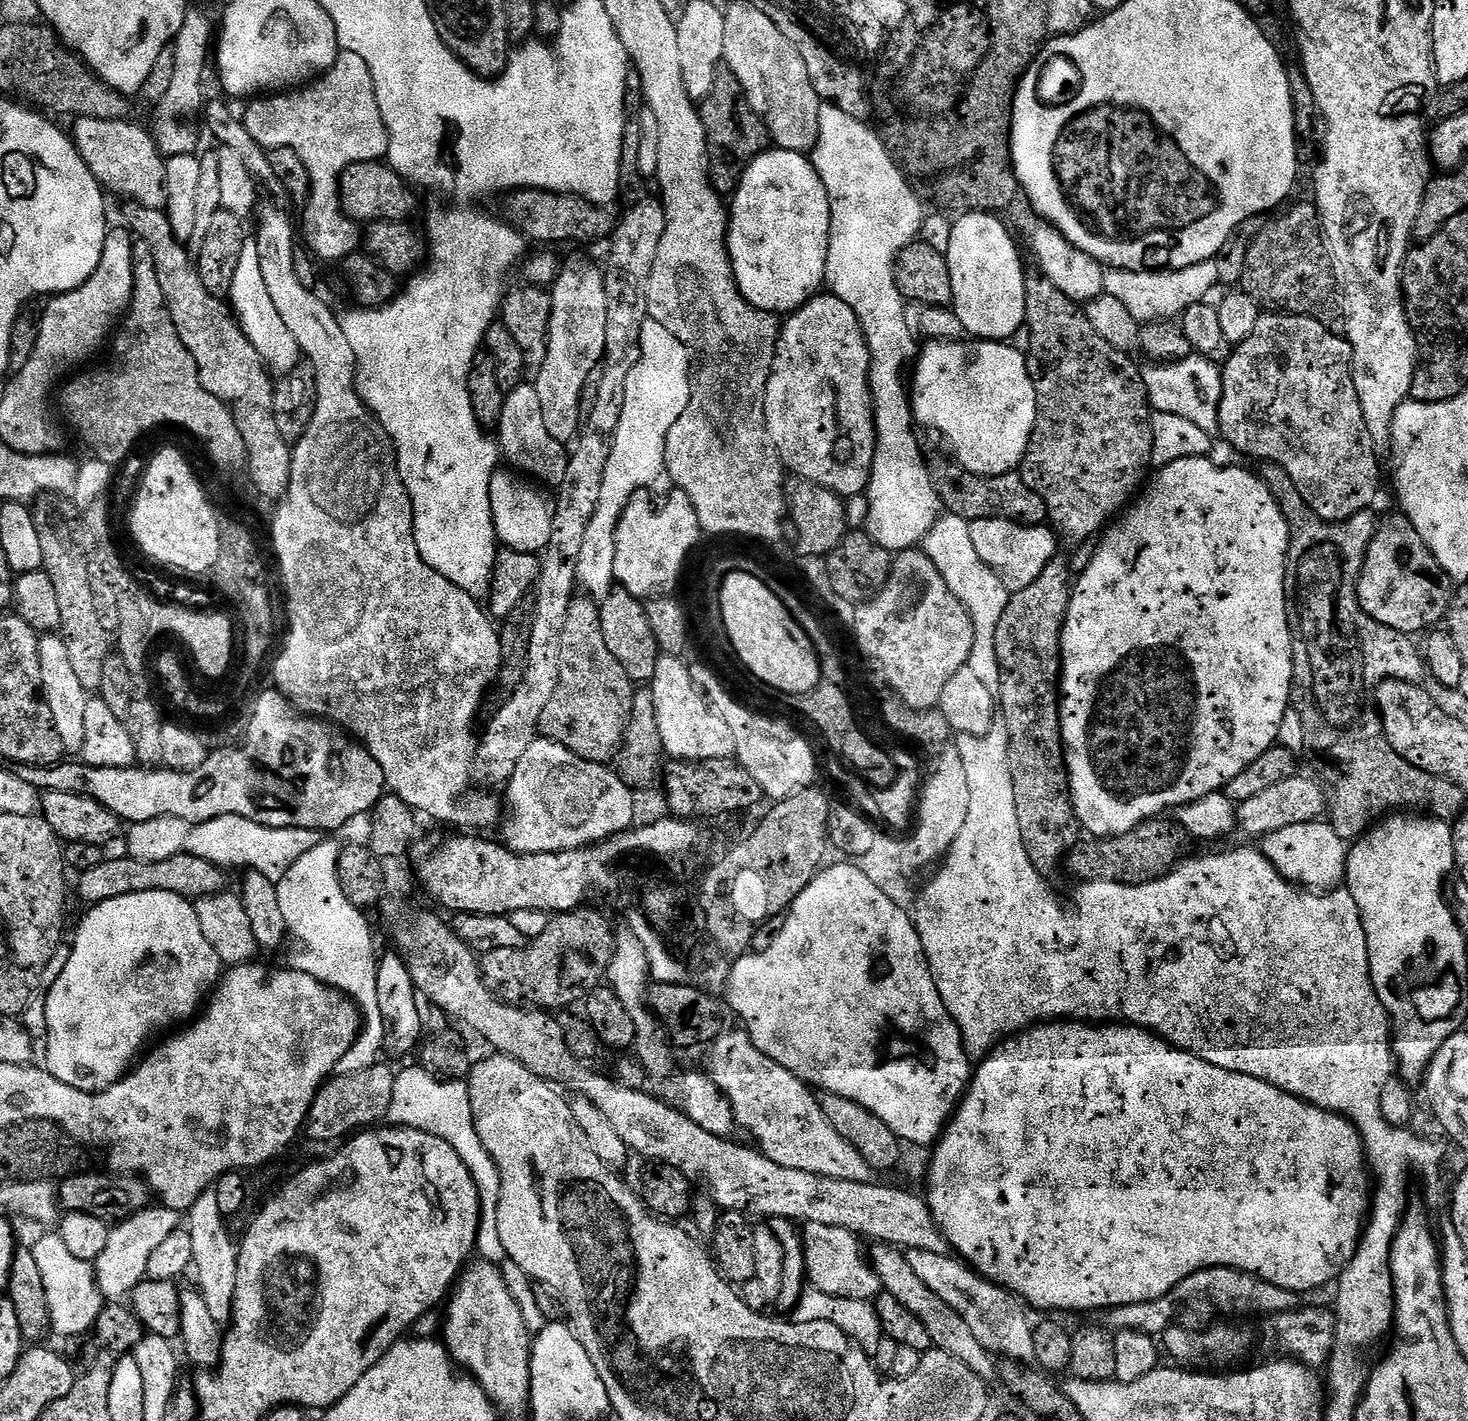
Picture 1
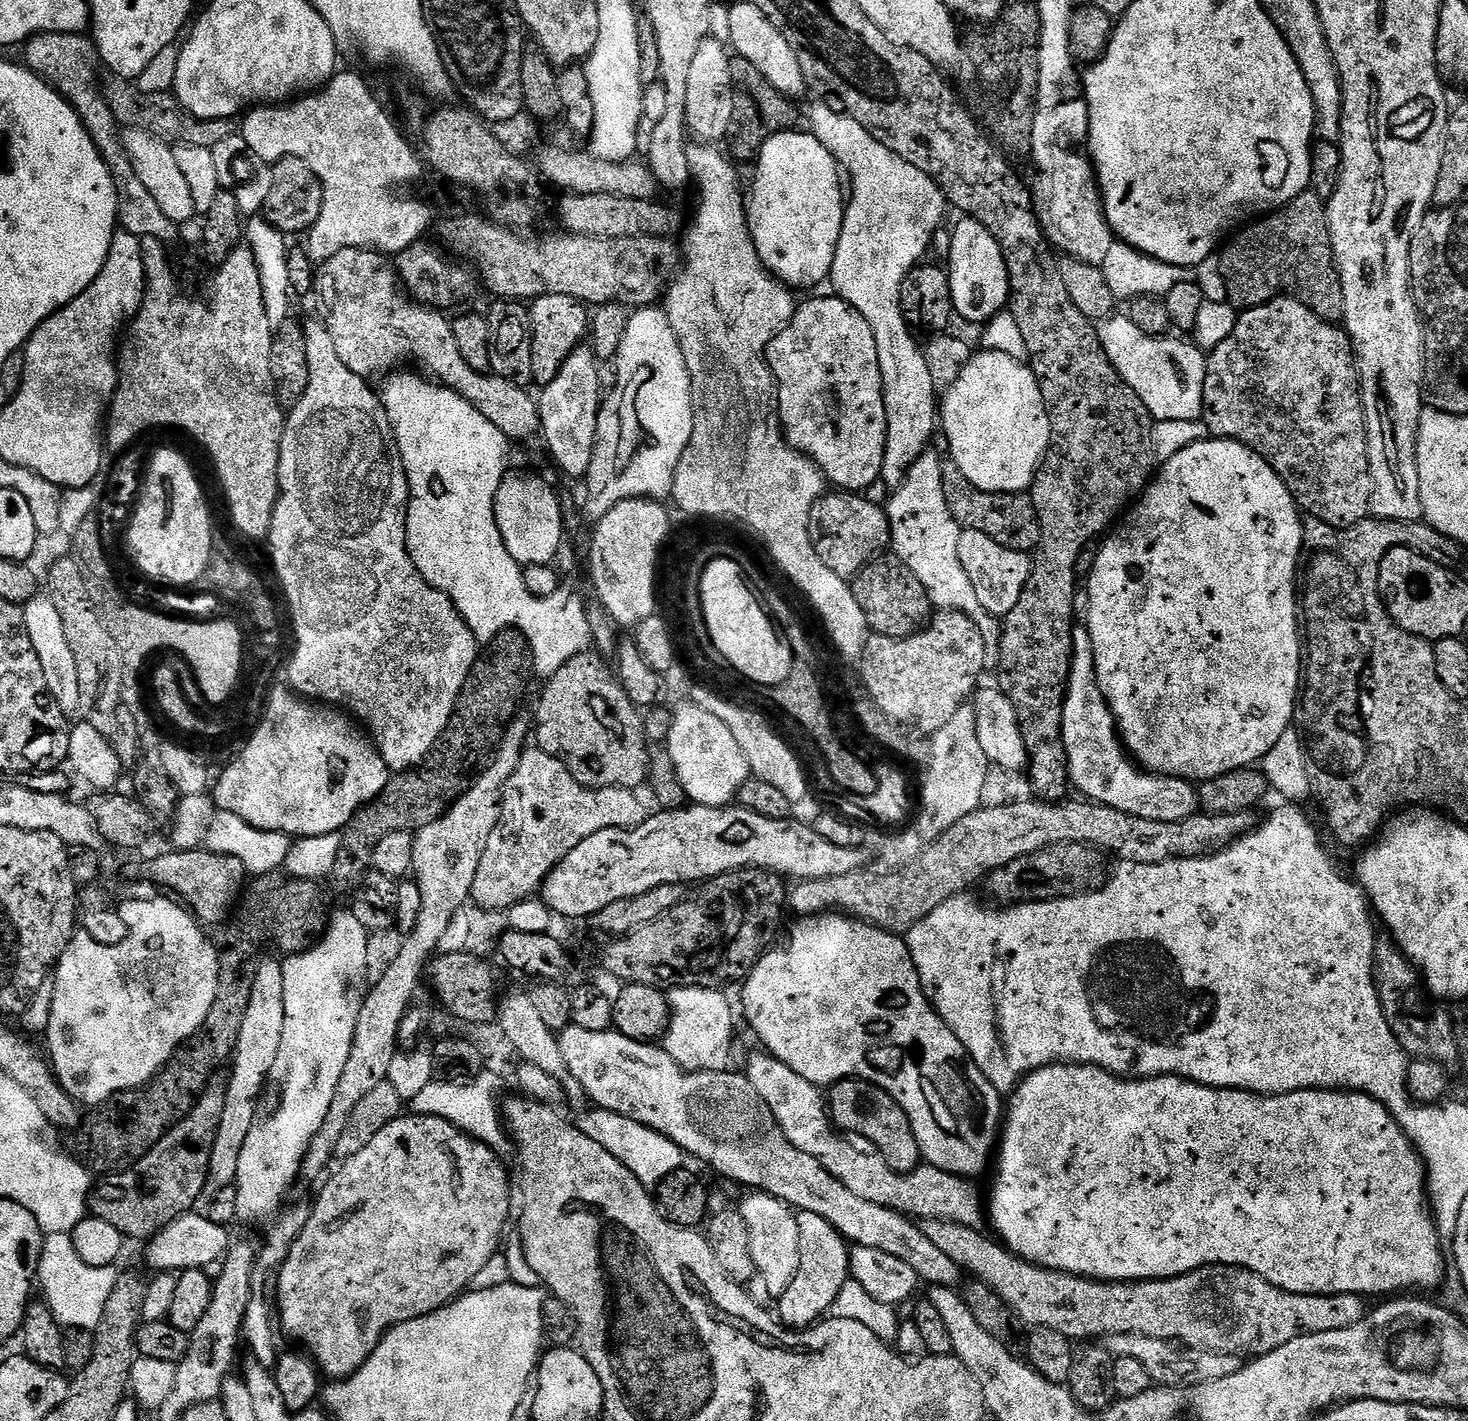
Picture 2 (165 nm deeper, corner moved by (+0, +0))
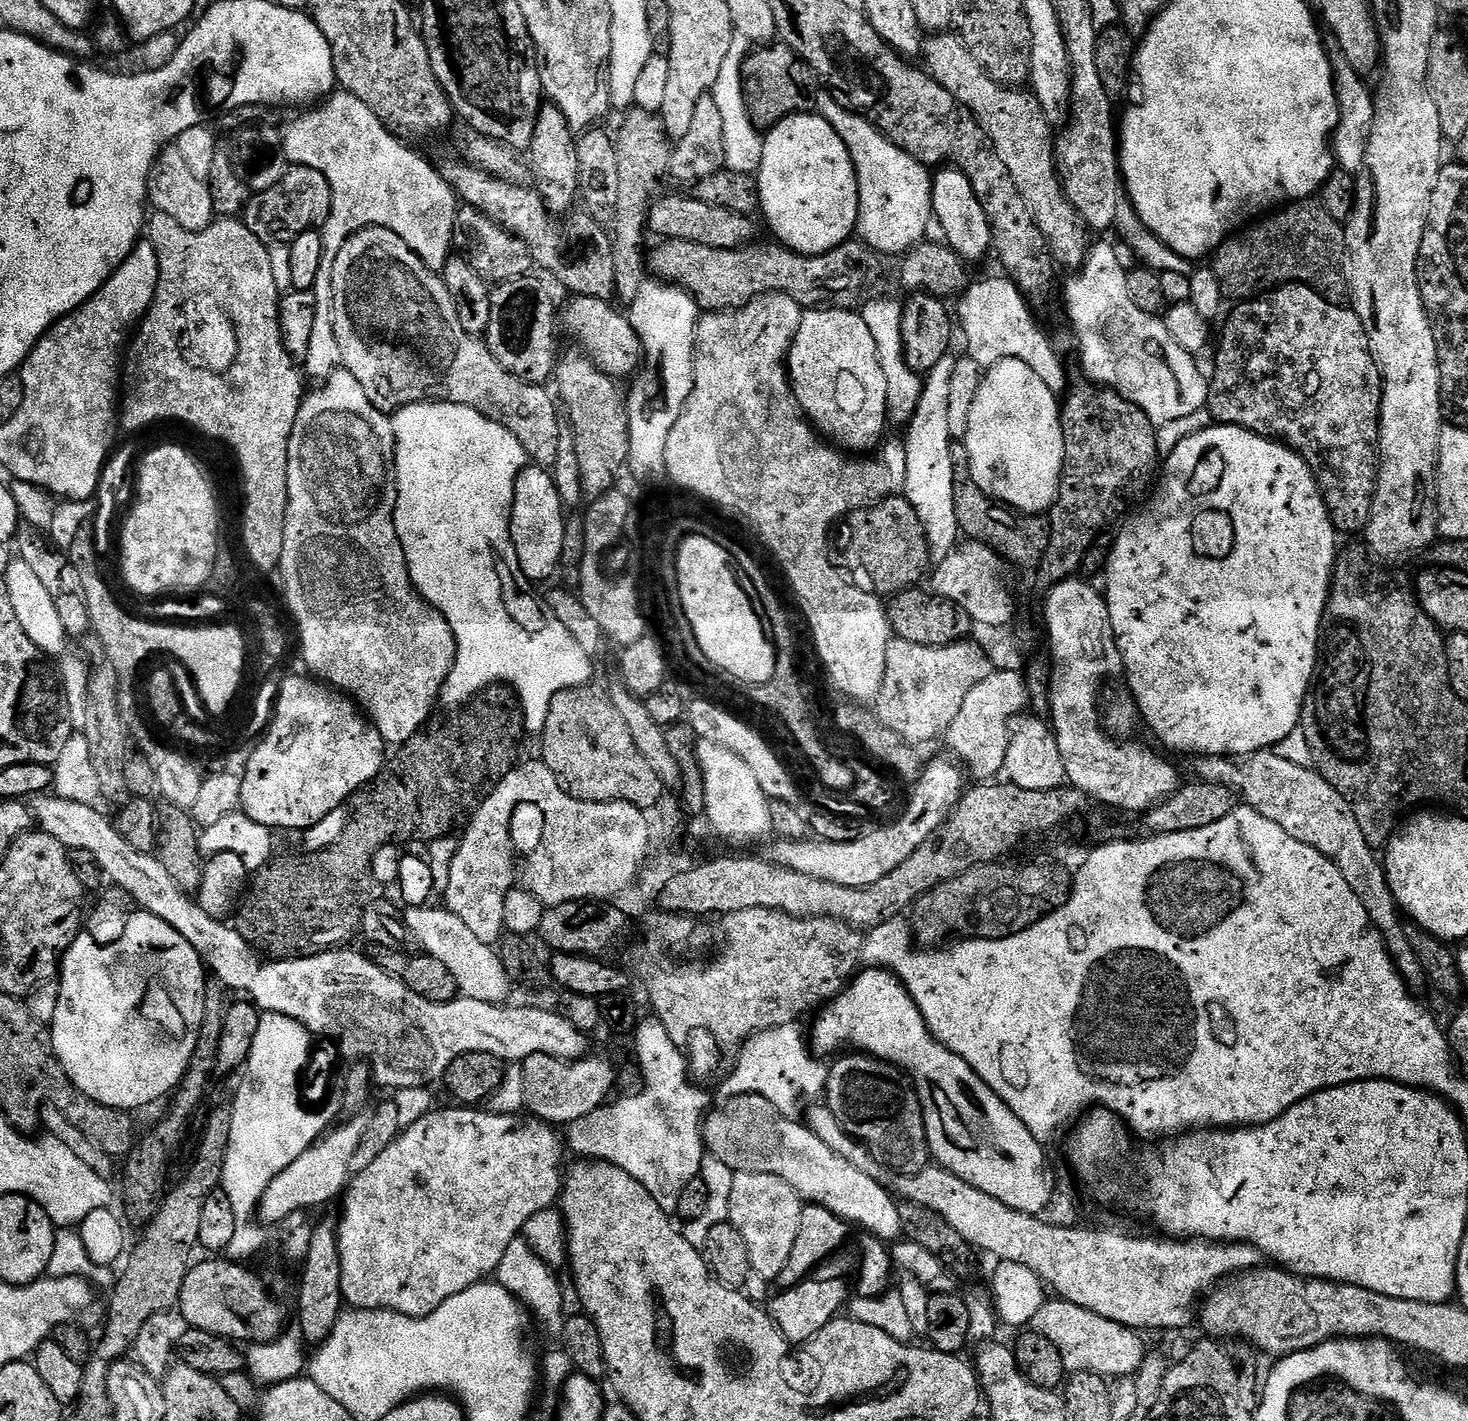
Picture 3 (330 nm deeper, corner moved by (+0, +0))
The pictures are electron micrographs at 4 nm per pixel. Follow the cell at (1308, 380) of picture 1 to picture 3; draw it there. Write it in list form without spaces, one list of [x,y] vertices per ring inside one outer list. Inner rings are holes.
[[[1285,284],[1275,292],[1258,296],[1254,300],[1237,303],[1233,308],[1236,309],[1229,314],[1228,321],[1224,324],[1224,337],[1221,338],[1220,349],[1216,352],[1216,369],[1213,370],[1212,376],[1210,372],[1207,411],[1212,413],[1212,419],[1216,424],[1233,424],[1244,428],[1247,432],[1283,442],[1293,451],[1298,452],[1310,466],[1310,470],[1316,475],[1317,481],[1324,491],[1324,500],[1328,503],[1328,513],[1337,533],[1363,533],[1364,529],[1368,527],[1368,519],[1372,513],[1372,497],[1376,495],[1378,464],[1374,459],[1374,453],[1380,443],[1382,381],[1380,369],[1376,367],[1376,361],[1372,359],[1372,351],[1368,349],[1368,335],[1358,314],[1344,304],[1331,304],[1329,300],[1322,298],[1313,288],[1307,288],[1305,284]]]

